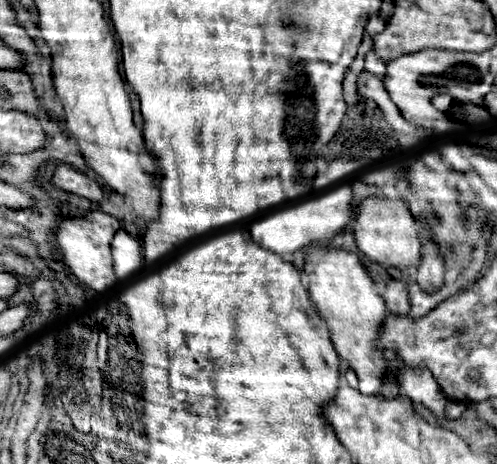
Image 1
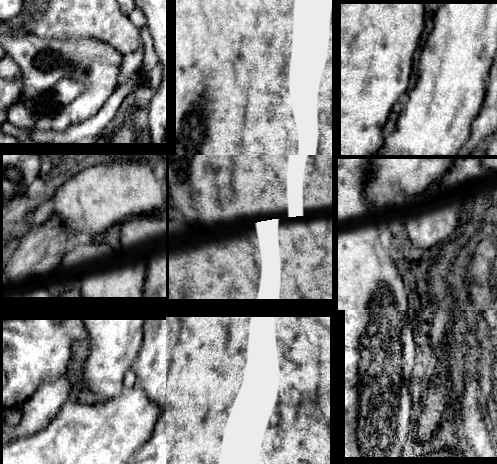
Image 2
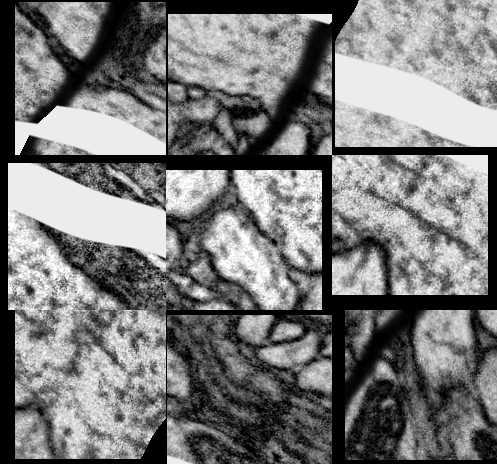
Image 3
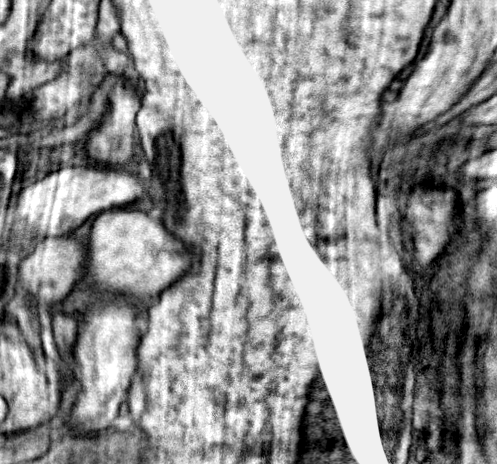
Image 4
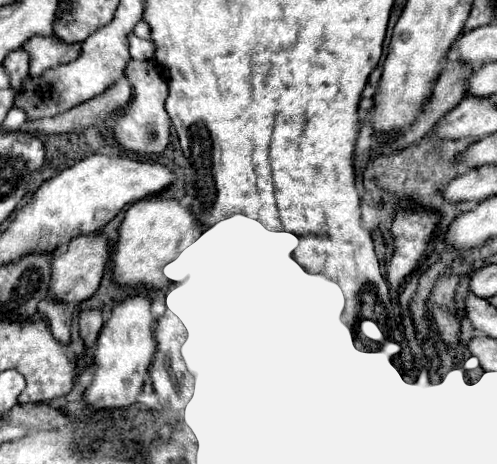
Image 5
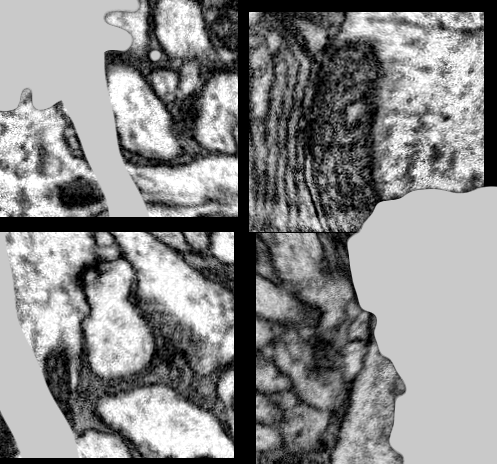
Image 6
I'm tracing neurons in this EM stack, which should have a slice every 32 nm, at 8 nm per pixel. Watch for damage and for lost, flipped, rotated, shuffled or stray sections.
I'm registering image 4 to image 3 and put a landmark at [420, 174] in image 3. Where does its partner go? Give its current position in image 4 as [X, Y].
[316, 242]

